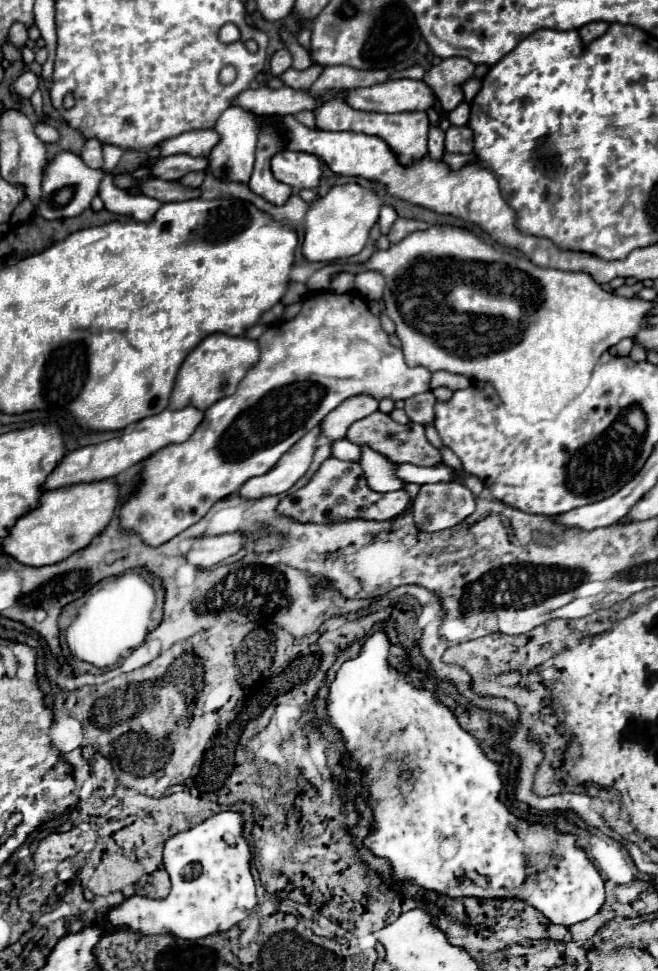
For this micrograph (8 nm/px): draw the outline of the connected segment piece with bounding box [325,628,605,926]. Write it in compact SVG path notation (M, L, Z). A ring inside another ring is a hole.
M381 628L373 634L369 634L361 646L361 652L357 658L347 660L341 664L341 668L337 670L335 680L329 686L329 694L325 698L327 702L327 718L329 724L333 726L333 730L337 730L337 734L343 740L343 746L347 750L347 756L343 760L345 768L357 768L363 772L362 784L363 793L367 802L373 808L373 818L375 818L375 826L371 828L371 832L363 838L363 846L369 848L375 856L385 858L391 866L391 878L393 882L413 882L425 890L435 890L439 894L451 896L451 898L465 898L465 896L475 896L475 898L519 898L527 904L531 904L533 908L537 908L541 914L545 914L553 924L563 924L563 926L571 926L577 924L581 920L591 918L593 914L599 912L599 908L605 902L605 888L603 888L603 878L599 876L595 864L589 860L587 852L577 846L577 836L573 834L563 834L555 828L555 824L549 826L541 826L541 824L531 824L525 822L517 816L513 816L507 806L499 800L499 792L503 790L503 780L501 780L501 764L489 760L483 752L483 748L479 746L477 738L473 738L469 732L466 732L457 724L455 716L449 712L449 708L445 708L435 692L431 690L419 690L413 686L411 676L399 672L397 668L393 668L389 664L389 648L391 648L391 640L387 636L387 632Z

